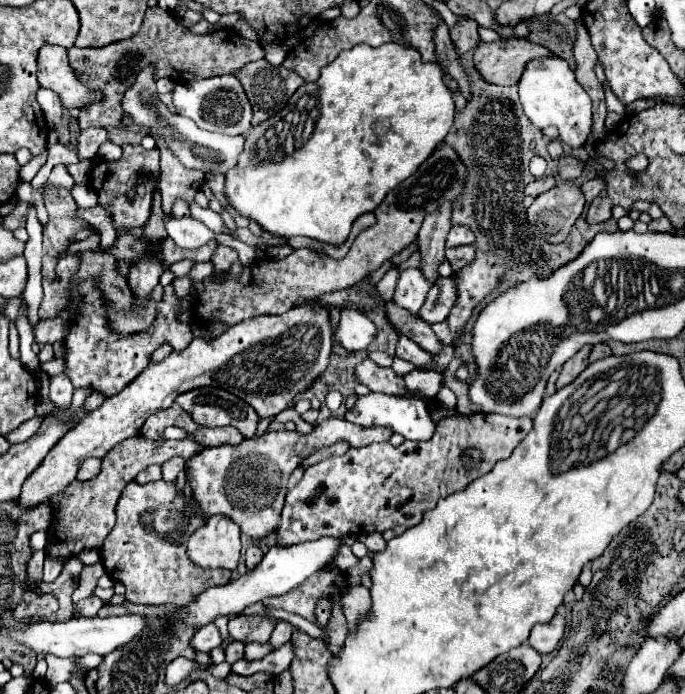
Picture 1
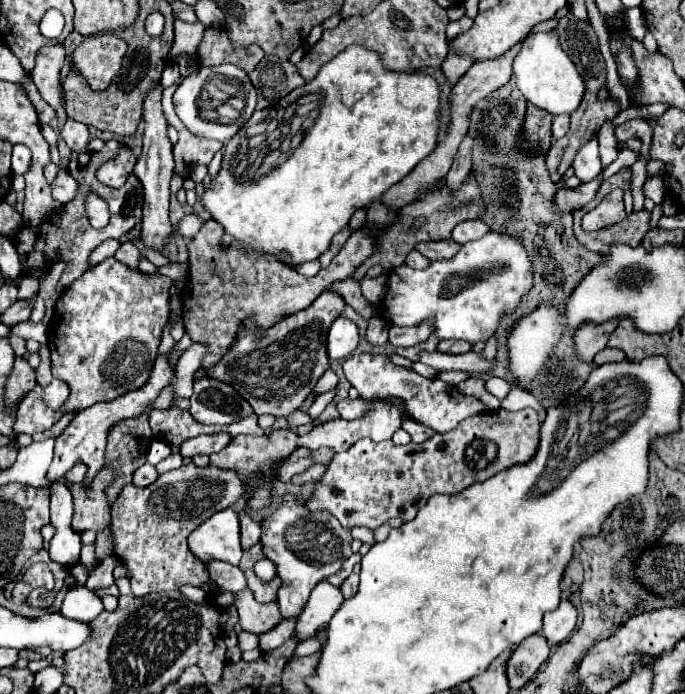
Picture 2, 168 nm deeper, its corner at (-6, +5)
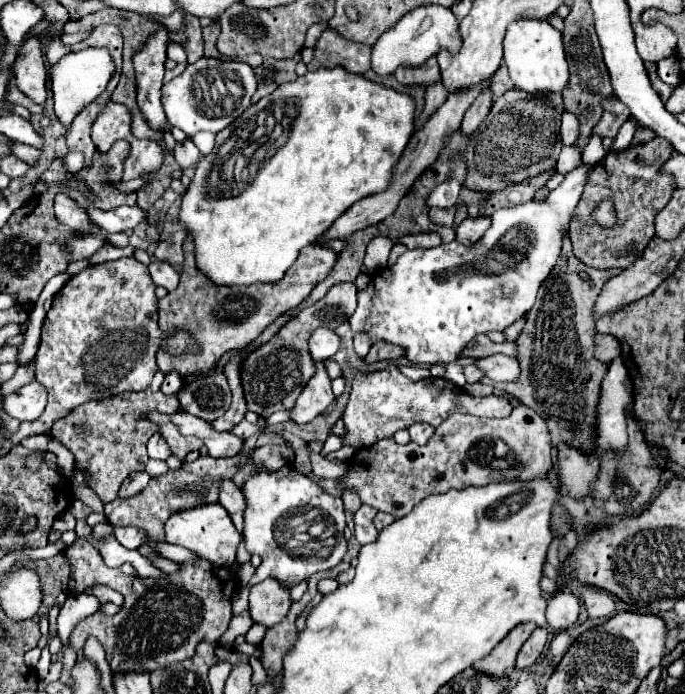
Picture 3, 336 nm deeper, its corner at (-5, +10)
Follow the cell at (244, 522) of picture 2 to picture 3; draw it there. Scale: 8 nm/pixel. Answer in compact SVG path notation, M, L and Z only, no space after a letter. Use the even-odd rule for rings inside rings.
M223 479L221 487L219 487L219 503L227 509L231 521L235 523L237 531L243 529L243 509L245 509L245 501L243 495L239 491L239 487L231 481L231 479Z

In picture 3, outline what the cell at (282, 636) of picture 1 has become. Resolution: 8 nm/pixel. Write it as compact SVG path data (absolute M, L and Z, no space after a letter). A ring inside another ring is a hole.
M293 463L281 467L281 471L267 471L263 465L257 465L255 475L241 485L241 493L247 505L241 533L245 549L259 553L263 559L253 579L275 577L285 587L293 587L313 573L341 563L347 551L347 541L343 537L343 501L325 493L317 481L295 471Z

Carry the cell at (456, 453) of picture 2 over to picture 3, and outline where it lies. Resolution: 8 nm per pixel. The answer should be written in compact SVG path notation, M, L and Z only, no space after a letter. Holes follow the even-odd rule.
M519 405L507 419L481 419L463 413L453 413L443 425L437 427L431 443L419 447L413 441L409 445L397 445L393 439L383 439L371 445L369 449L359 449L355 457L349 461L347 477L339 479L339 487L355 489L365 505L375 507L377 511L389 513L395 519L411 513L413 505L423 501L427 495L445 493L449 489L465 489L465 487L481 487L489 483L501 481L533 481L545 477L553 469L553 441L547 429L547 423L529 407Z

